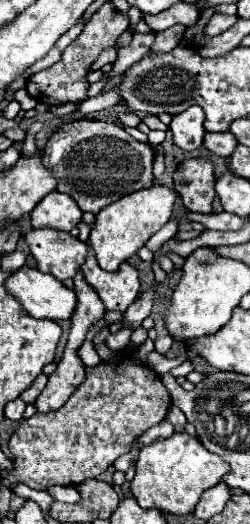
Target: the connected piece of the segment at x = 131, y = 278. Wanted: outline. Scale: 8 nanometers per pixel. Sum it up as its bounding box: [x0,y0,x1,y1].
[81,248,139,312]

